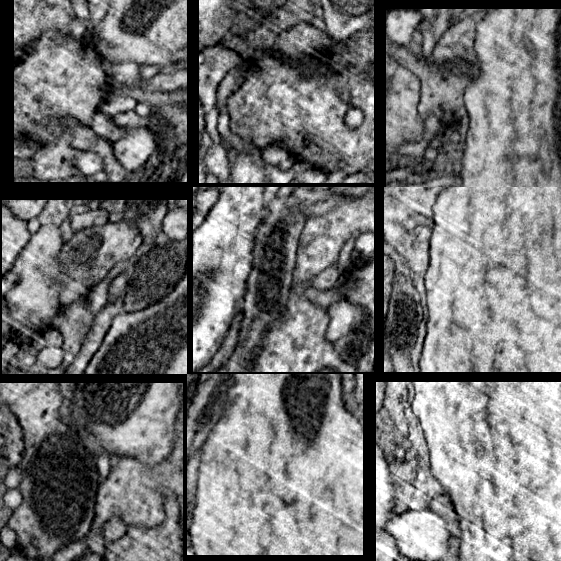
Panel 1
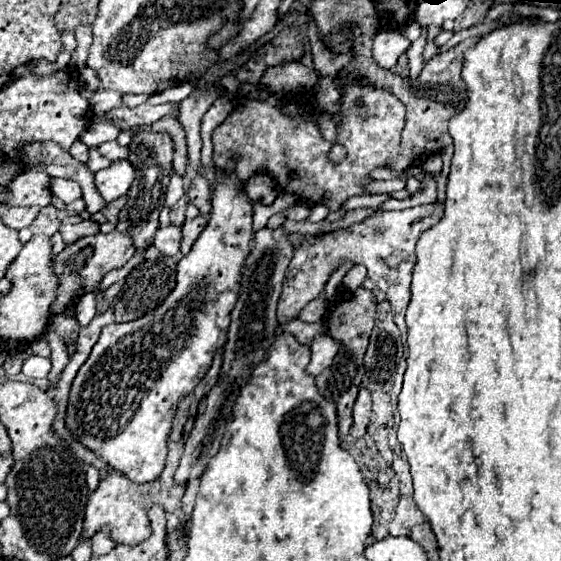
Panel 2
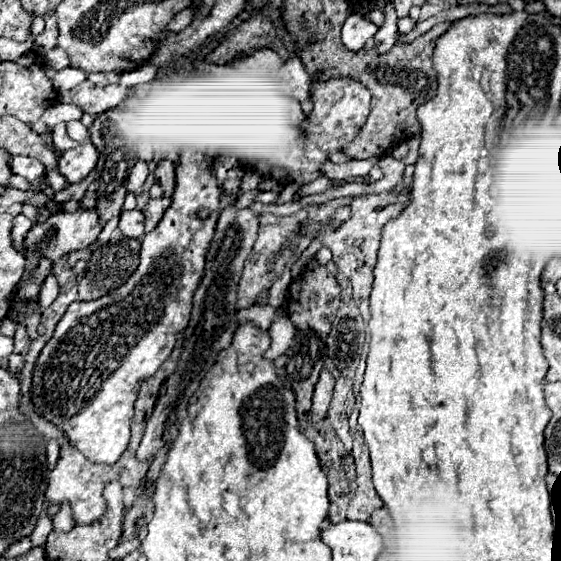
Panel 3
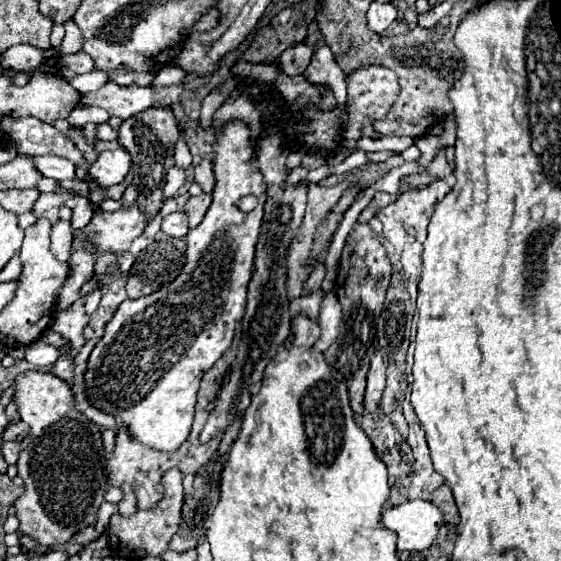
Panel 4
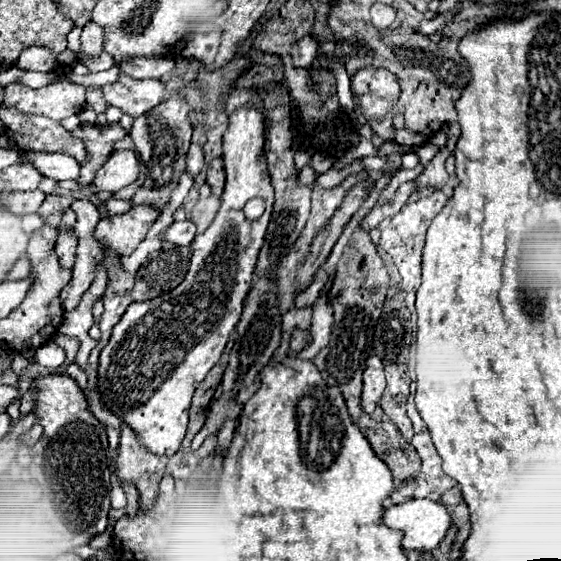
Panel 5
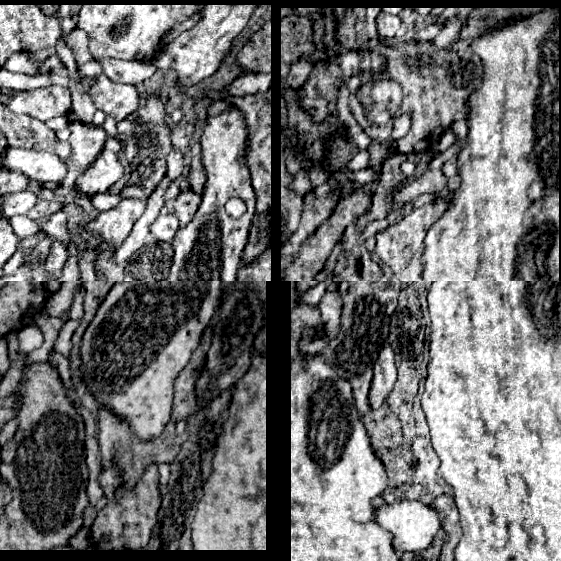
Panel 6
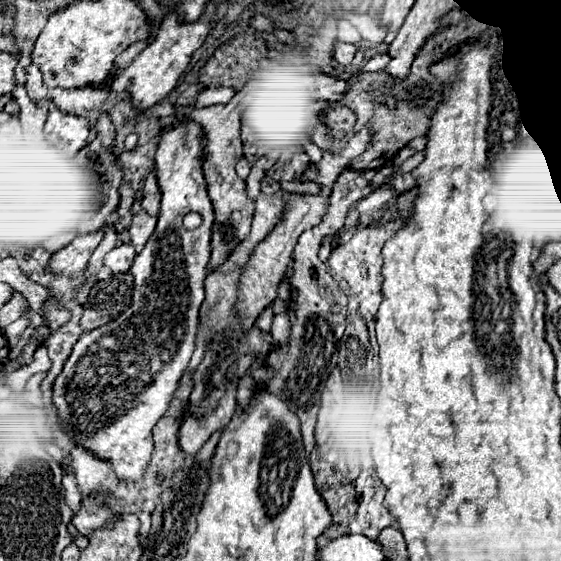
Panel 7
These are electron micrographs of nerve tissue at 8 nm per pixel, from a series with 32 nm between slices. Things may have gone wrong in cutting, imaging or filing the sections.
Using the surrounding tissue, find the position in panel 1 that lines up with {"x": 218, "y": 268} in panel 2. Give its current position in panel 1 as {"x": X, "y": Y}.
{"x": 231, "y": 238}

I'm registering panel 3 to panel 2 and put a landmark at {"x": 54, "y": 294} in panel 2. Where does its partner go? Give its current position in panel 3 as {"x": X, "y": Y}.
{"x": 17, "y": 272}

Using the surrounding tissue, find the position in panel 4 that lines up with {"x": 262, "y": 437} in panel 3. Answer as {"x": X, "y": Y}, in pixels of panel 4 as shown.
{"x": 322, "y": 430}

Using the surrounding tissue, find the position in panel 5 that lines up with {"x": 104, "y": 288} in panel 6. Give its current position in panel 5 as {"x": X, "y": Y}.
{"x": 123, "y": 308}

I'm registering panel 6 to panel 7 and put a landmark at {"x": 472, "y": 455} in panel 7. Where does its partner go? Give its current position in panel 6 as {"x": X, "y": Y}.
{"x": 520, "y": 431}

